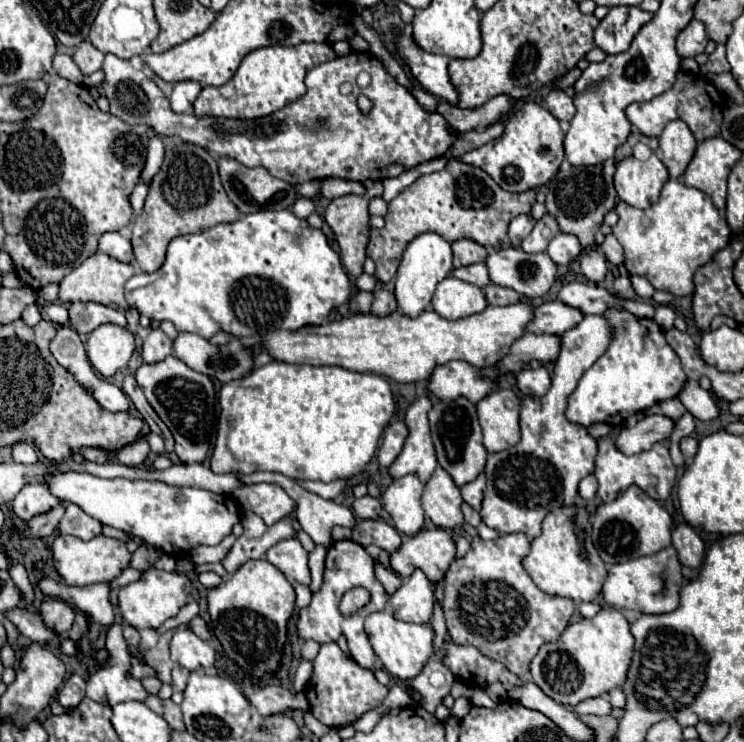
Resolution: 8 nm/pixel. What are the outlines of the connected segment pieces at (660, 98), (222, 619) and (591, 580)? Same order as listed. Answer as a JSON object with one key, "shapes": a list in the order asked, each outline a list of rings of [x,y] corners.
{"shapes":[[[[681,71],[677,75],[675,85],[671,89],[667,89],[665,93],[653,97],[651,101],[645,101],[645,103],[631,103],[627,107],[627,119],[631,121],[631,125],[635,125],[647,137],[659,137],[663,127],[669,121],[681,119],[689,125],[689,129],[691,129],[691,133],[695,135],[697,141],[705,141],[705,139],[719,135],[723,107],[725,107],[725,99],[719,93],[719,89],[711,83],[709,77],[699,75],[699,73]]],[[[249,559],[227,581],[223,581],[219,587],[213,587],[207,593],[207,601],[209,601],[213,633],[221,641],[225,653],[233,661],[237,661],[251,675],[255,683],[259,683],[263,675],[275,673],[275,669],[281,663],[279,659],[287,637],[287,621],[295,609],[295,591],[291,583],[285,579],[285,575],[275,565],[269,565],[269,561],[265,559]]],[[[583,505],[559,507],[543,519],[541,535],[531,541],[529,555],[523,559],[525,571],[549,595],[569,597],[573,601],[593,601],[601,593],[607,567],[601,561],[591,539],[591,517]]]]}

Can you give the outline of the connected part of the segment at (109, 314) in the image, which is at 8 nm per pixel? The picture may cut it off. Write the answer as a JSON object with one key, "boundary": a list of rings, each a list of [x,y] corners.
{"boundary":[[[75,301],[69,305],[69,319],[71,319],[71,327],[77,333],[91,333],[93,329],[97,329],[103,323],[117,323],[121,327],[127,327],[125,315],[119,309],[101,305],[101,303],[93,303],[93,301]]]}

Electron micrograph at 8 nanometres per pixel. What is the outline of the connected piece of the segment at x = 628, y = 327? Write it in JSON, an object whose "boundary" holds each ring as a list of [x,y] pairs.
{"boundary":[[[607,309],[603,313],[611,327],[611,343],[607,351],[583,373],[575,391],[567,399],[567,419],[589,427],[593,423],[623,425],[623,421],[651,405],[677,397],[687,381],[677,353],[669,347],[665,331],[645,317],[637,317],[627,309]]]}

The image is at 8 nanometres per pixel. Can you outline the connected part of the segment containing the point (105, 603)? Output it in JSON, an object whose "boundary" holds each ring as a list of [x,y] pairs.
{"boundary":[[[41,577],[37,583],[39,591],[49,597],[57,597],[67,601],[69,605],[83,611],[87,617],[101,625],[111,625],[115,619],[113,605],[109,603],[109,585],[107,583],[93,583],[87,587],[73,587],[65,585],[59,579]]]}

